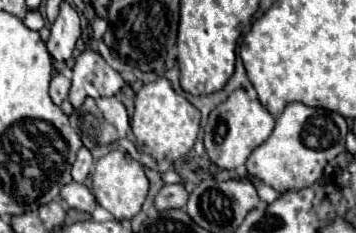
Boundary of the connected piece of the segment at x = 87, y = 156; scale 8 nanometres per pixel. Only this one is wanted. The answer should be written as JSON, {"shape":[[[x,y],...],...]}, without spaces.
{"shape":[[[82,147],[82,149],[78,151],[76,163],[72,165],[72,179],[74,179],[76,183],[84,183],[86,177],[88,177],[88,173],[92,171],[92,165],[94,165],[92,153],[90,153],[86,147]]]}

